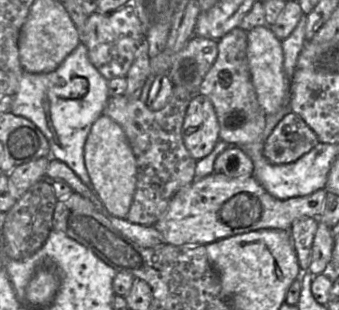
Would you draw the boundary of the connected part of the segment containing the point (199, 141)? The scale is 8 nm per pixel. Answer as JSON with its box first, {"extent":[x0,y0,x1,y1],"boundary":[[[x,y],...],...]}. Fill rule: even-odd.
{"extent":[182,93,220,161],"boundary":[[[197,93],[188,105],[182,127],[186,149],[196,161],[201,160],[211,153],[220,140],[219,132],[220,126],[212,102]]]}

